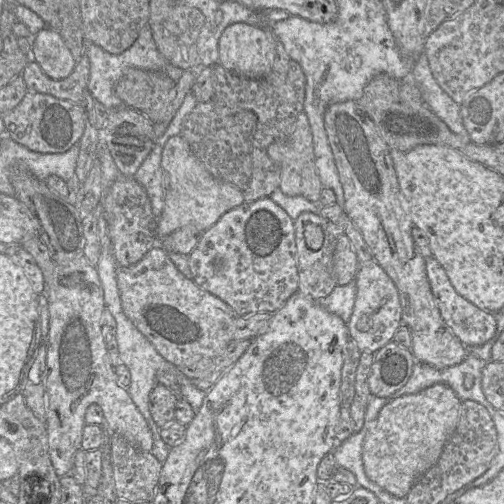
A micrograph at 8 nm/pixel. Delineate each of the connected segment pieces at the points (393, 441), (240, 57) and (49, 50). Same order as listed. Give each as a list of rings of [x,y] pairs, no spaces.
[[[442,383],[387,403],[370,423],[363,442],[367,477],[392,496],[405,498],[415,482],[437,462],[458,424],[460,404],[454,391]]]
[[[247,23],[229,25],[219,38],[218,64],[251,79],[272,72],[275,40],[269,29]]]
[[[44,27],[31,37],[31,58],[53,80],[62,80],[73,71],[76,62],[61,36]]]

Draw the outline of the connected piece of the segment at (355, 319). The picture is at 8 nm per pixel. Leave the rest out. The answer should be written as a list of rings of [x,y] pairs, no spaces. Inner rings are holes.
[[[375,261],[360,265],[354,281],[357,292],[347,328],[350,338],[356,342],[361,352],[375,353],[393,340],[396,331],[402,324],[398,290],[391,278]]]

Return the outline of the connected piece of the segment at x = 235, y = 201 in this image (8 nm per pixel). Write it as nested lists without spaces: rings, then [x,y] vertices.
[[[175,135],[168,139],[161,155],[164,206],[157,219],[156,235],[164,239],[184,227],[207,231],[223,214],[244,203],[243,191],[233,184],[214,178],[194,155],[188,143]]]

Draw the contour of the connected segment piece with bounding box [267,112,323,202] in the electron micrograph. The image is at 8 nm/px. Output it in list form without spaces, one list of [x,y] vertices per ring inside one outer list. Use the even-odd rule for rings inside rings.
[[[304,112],[299,114],[292,134],[284,141],[271,144],[267,154],[281,170],[279,189],[285,195],[303,196],[311,202],[319,201],[323,186],[316,170],[312,131]]]

